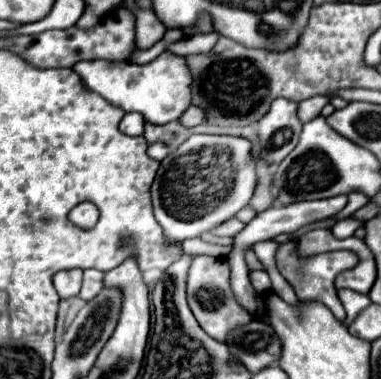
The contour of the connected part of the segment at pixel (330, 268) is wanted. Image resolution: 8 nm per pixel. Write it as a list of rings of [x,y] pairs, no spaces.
[[[291,240],[291,242],[279,246],[279,250],[275,254],[275,260],[277,260],[277,270],[295,288],[295,294],[299,301],[321,302],[335,314],[337,320],[345,318],[345,310],[343,310],[343,304],[339,302],[334,282],[337,274],[341,274],[341,272],[345,272],[345,270],[349,270],[357,264],[355,254],[351,254],[351,252],[325,252],[325,254],[317,254],[313,258],[301,260],[299,254],[297,254],[297,242]]]

